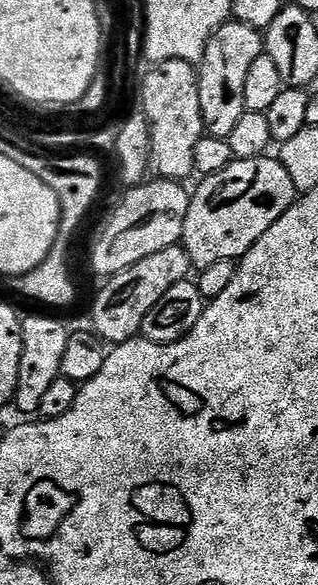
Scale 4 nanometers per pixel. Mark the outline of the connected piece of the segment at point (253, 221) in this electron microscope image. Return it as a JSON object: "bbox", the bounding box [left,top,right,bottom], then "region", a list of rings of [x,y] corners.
{"bbox":[181,155,297,271],"region":[[[271,155],[240,161],[233,159],[221,171],[202,178],[198,183],[200,185],[191,193],[181,244],[189,255],[192,266],[199,271],[213,267],[213,263],[221,263],[221,259],[238,262],[239,258],[250,251],[253,243],[257,243],[257,239],[261,239],[261,235],[265,235],[265,231],[269,231],[269,227],[273,227],[273,223],[277,223],[277,219],[281,219],[281,215],[285,215],[285,211],[289,211],[289,207],[297,200],[297,190],[293,179],[289,179],[289,171],[285,171],[282,161]]]}

